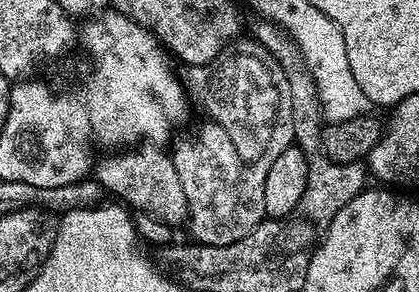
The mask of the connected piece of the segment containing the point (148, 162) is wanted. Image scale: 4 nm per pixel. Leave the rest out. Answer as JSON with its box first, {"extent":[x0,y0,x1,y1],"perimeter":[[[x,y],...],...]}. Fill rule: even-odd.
{"extent":[97,145,187,225],"perimeter":[[[139,145],[128,155],[115,155],[107,159],[99,167],[97,178],[103,186],[104,192],[111,191],[116,200],[122,201],[128,208],[144,215],[151,215],[160,219],[162,223],[170,225],[182,224],[187,217],[187,202],[185,191],[181,189],[181,179],[173,161],[165,150],[158,151],[155,145]],[[124,199],[124,200],[123,200]]]}

